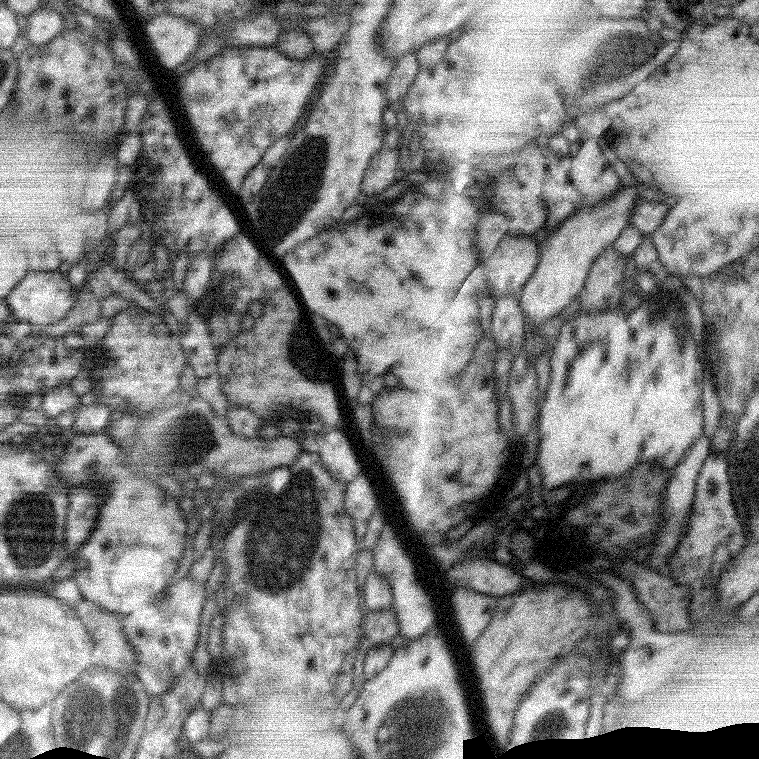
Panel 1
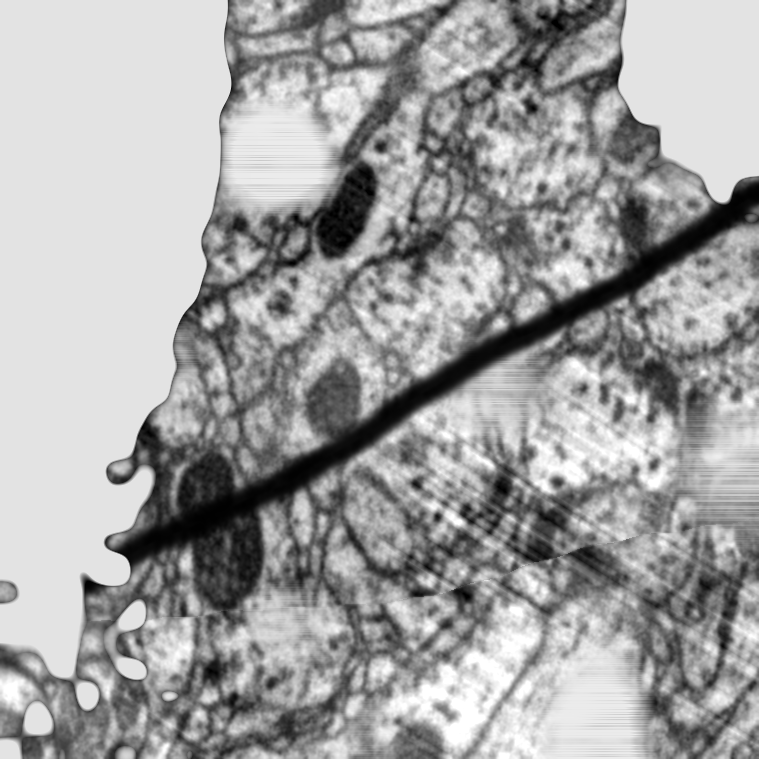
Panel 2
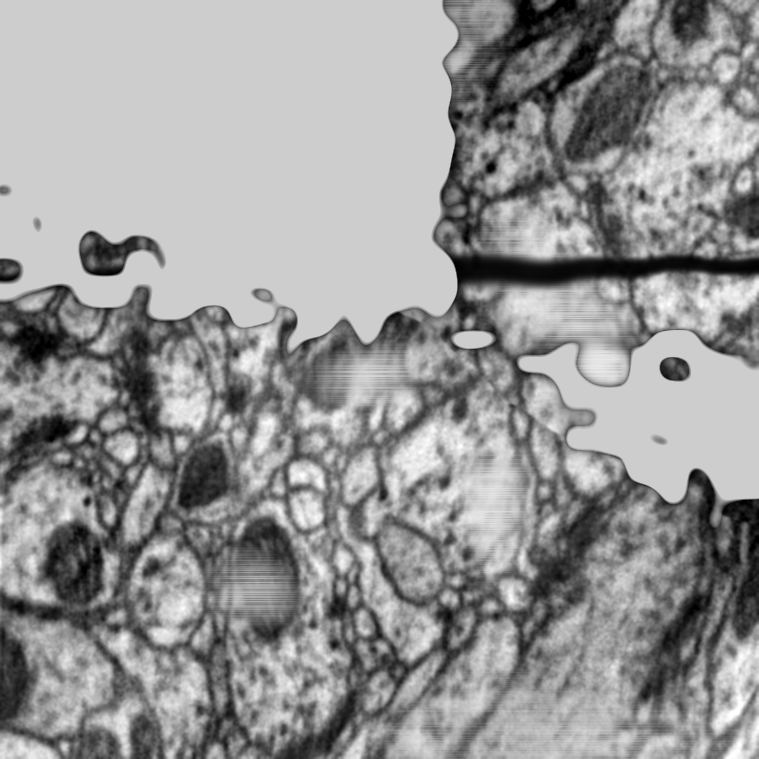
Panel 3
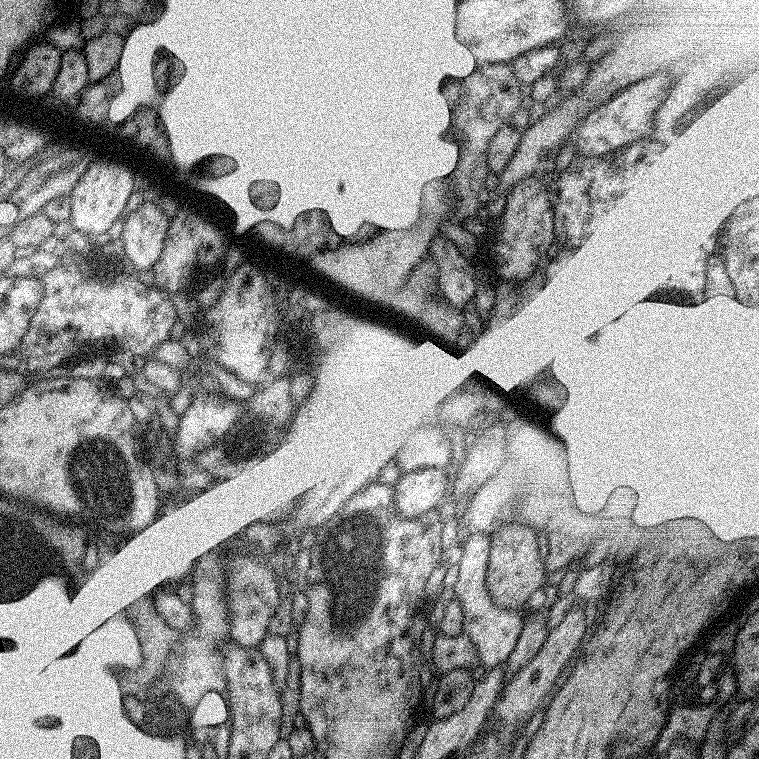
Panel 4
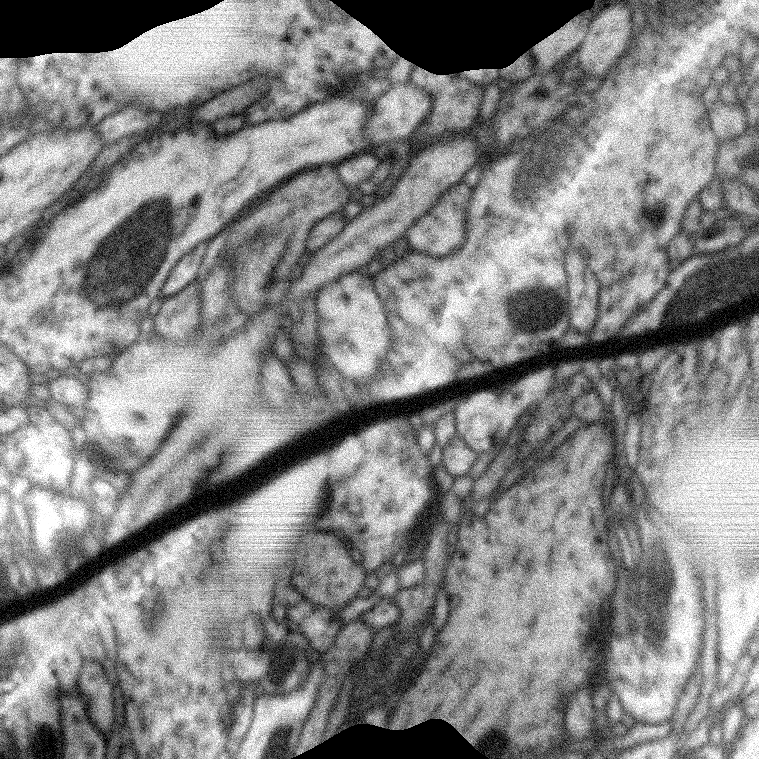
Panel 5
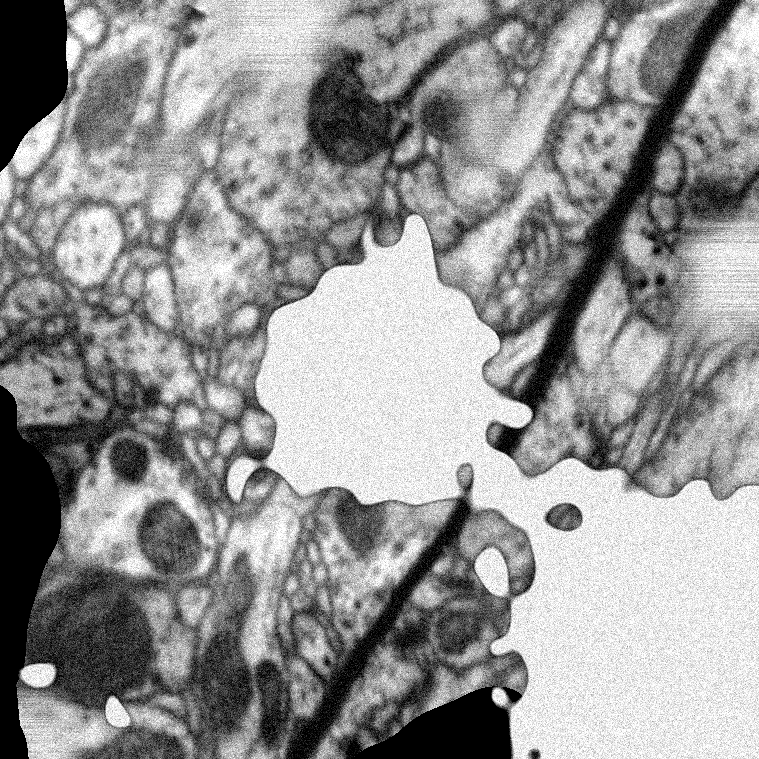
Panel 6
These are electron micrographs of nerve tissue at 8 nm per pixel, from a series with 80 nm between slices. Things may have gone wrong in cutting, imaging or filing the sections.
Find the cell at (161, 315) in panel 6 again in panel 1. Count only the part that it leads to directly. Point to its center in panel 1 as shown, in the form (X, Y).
(46, 299)

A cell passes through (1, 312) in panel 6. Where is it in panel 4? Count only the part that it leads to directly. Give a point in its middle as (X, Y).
(36, 230)

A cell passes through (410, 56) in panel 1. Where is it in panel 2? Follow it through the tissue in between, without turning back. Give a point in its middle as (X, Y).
(445, 112)

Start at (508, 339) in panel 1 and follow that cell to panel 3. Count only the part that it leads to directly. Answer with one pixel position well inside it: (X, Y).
(502, 374)

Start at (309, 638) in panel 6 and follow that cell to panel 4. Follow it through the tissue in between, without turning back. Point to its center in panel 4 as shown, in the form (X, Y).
(275, 650)

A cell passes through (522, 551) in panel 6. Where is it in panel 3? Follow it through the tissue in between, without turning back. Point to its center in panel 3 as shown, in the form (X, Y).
(409, 559)

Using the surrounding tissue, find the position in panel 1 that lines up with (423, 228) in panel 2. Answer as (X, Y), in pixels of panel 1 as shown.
(372, 198)

